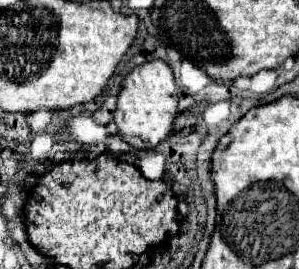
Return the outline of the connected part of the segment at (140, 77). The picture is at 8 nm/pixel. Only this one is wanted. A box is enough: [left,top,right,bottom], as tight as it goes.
[113,60,181,148]

